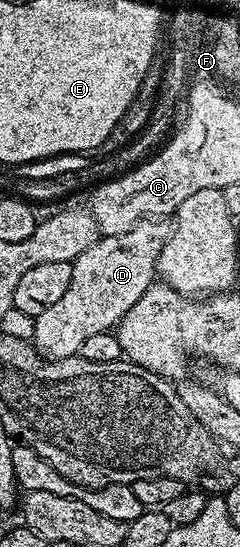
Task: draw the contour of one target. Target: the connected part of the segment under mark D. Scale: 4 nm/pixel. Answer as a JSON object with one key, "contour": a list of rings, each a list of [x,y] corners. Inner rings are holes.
{"contour":[[[151,218],[149,220],[143,220],[141,224],[138,224],[131,230],[131,232],[125,232],[124,234],[116,234],[115,236],[102,236],[96,241],[88,250],[84,250],[84,254],[80,254],[72,262],[72,283],[68,285],[68,291],[60,297],[59,300],[52,306],[48,306],[48,310],[44,310],[44,314],[34,317],[34,339],[32,341],[35,348],[38,349],[40,355],[47,360],[63,360],[69,356],[79,355],[84,346],[84,342],[88,342],[88,338],[92,338],[92,334],[100,334],[101,332],[111,331],[121,320],[124,318],[124,314],[128,314],[128,310],[132,310],[132,306],[136,306],[136,302],[140,302],[140,298],[143,294],[150,289],[150,285],[155,283],[156,273],[158,270],[158,259],[160,254],[164,250],[166,245],[166,239],[170,236],[170,228],[167,227],[161,219]]]}

